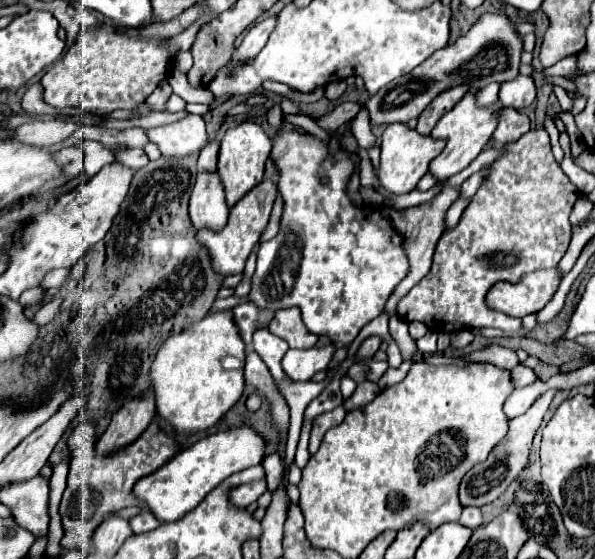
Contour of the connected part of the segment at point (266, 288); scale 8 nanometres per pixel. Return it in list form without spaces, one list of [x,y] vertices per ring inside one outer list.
[[[282,129],[280,139],[274,139],[272,159],[280,169],[278,189],[284,199],[284,213],[280,233],[274,239],[262,243],[258,249],[258,267],[252,277],[248,301],[258,309],[270,311],[296,305],[300,307],[304,325],[310,331],[330,337],[336,347],[344,347],[356,339],[366,323],[382,313],[392,287],[396,287],[396,283],[400,283],[400,279],[404,279],[408,273],[408,259],[402,251],[400,235],[378,211],[370,213],[352,205],[350,197],[346,195],[346,183],[354,171],[354,165],[346,153],[336,151],[330,155],[328,147],[320,139],[304,137],[298,131],[288,133]]]

